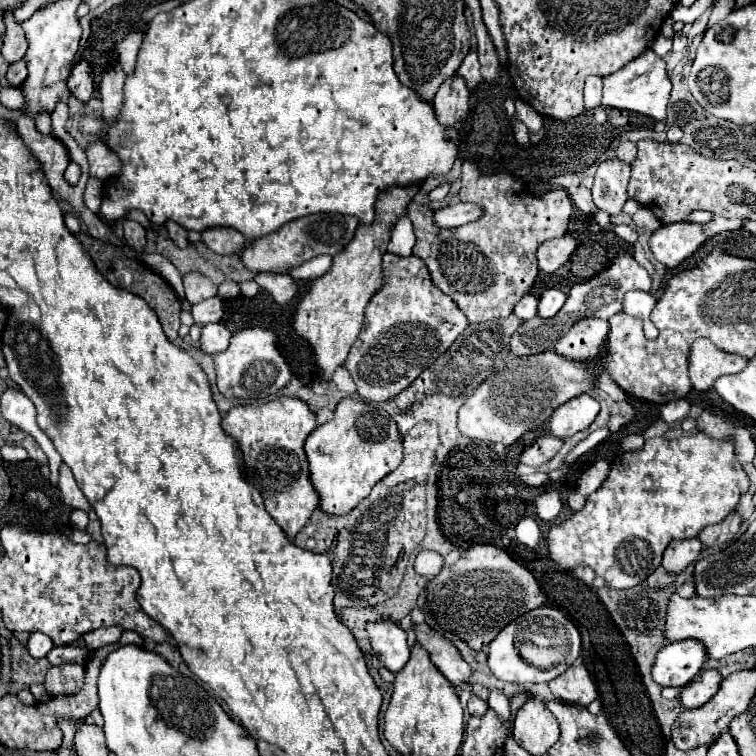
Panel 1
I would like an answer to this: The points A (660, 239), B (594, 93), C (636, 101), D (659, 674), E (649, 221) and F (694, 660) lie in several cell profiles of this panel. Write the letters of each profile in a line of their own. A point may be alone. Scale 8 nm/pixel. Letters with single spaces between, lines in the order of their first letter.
A
B
C
D F
E

